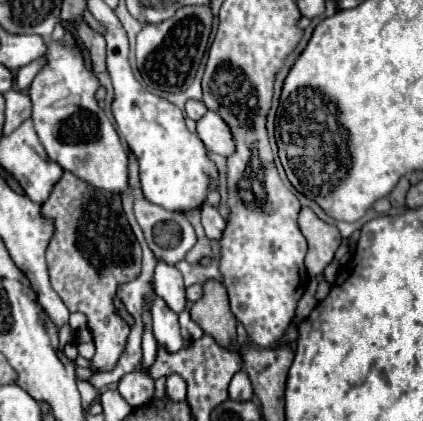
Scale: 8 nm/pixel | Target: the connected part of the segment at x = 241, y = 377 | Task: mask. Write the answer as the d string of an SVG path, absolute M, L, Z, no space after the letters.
M238 372L232 382L230 382L230 398L236 402L244 402L244 400L252 400L254 396L252 384L248 380L246 372Z

